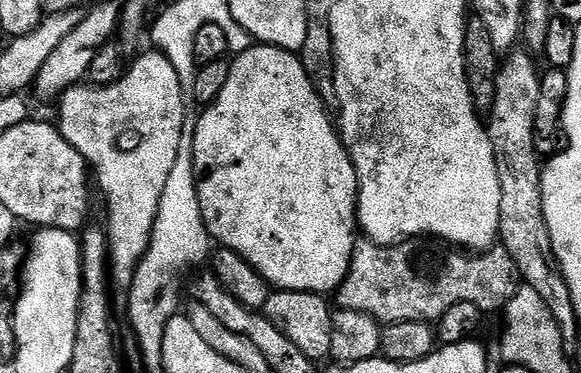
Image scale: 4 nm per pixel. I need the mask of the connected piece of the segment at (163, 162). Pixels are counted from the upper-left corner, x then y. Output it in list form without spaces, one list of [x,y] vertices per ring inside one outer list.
[[[151,49],[138,56],[130,64],[123,78],[108,87],[94,85],[76,85],[63,92],[58,100],[59,131],[73,145],[73,149],[82,151],[90,170],[99,174],[99,187],[107,198],[107,223],[105,230],[111,240],[109,271],[113,283],[123,289],[130,288],[135,280],[135,271],[151,244],[153,225],[157,221],[157,209],[161,205],[161,193],[165,193],[165,181],[169,181],[169,173],[173,170],[173,161],[177,161],[177,153],[181,149],[183,125],[188,118],[183,108],[185,88],[177,77],[177,69],[169,63],[157,50]]]

